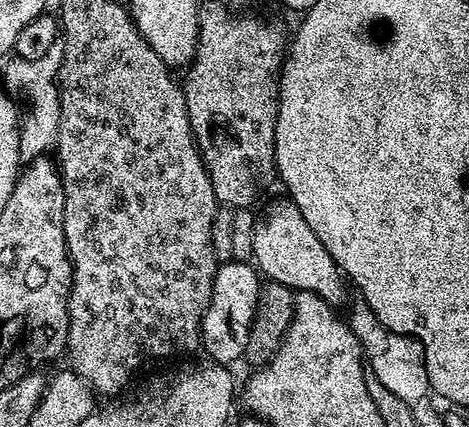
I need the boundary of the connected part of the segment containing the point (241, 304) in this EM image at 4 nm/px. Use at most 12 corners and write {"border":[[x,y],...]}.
{"border":[[224,262],[199,326],[213,362],[240,361],[259,303],[251,262]]}

